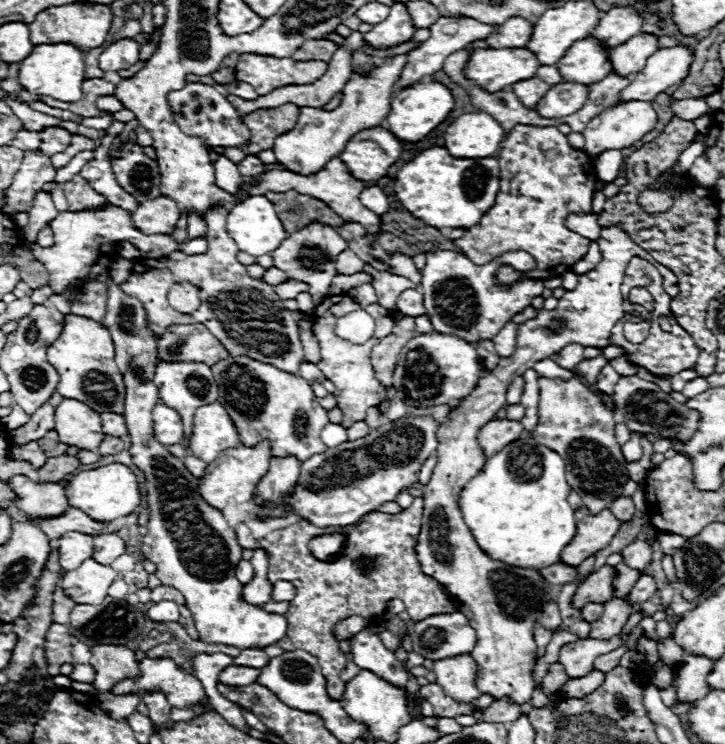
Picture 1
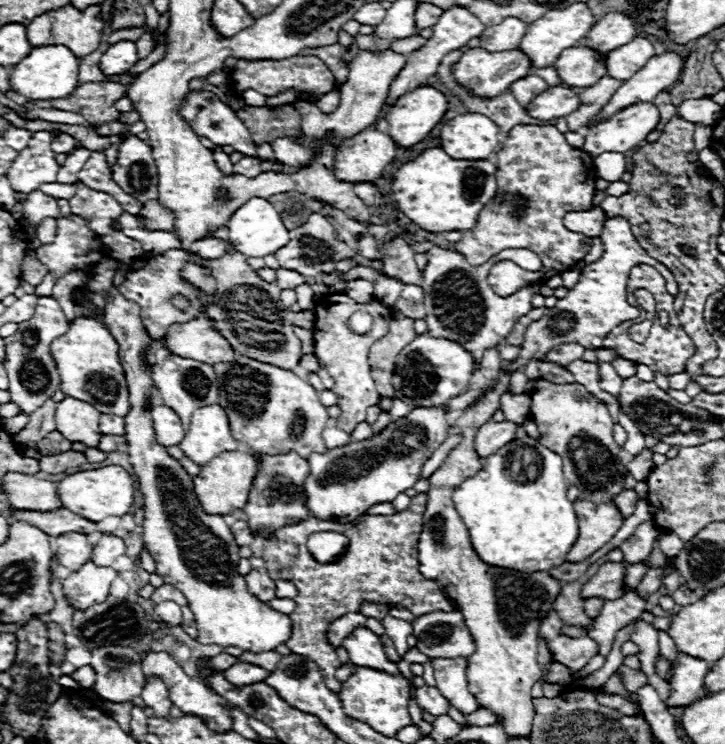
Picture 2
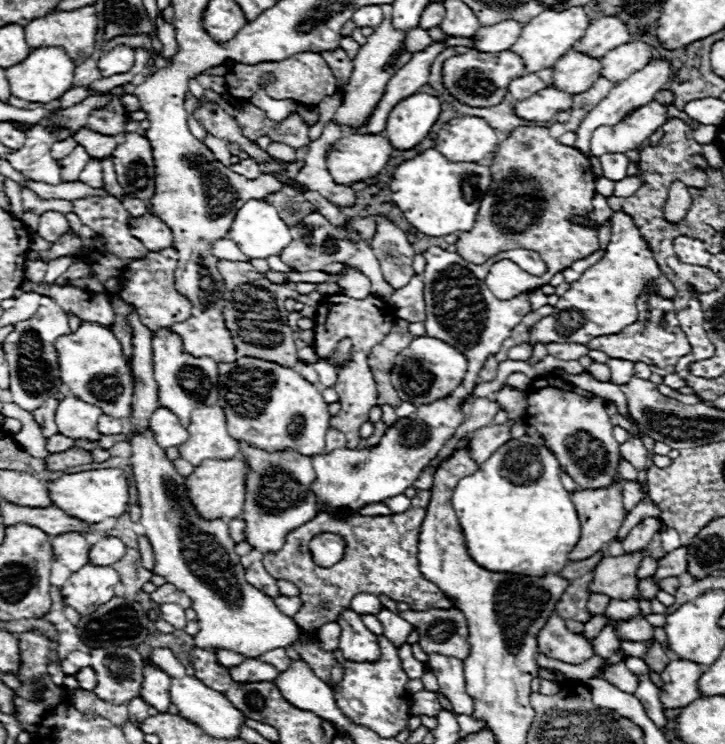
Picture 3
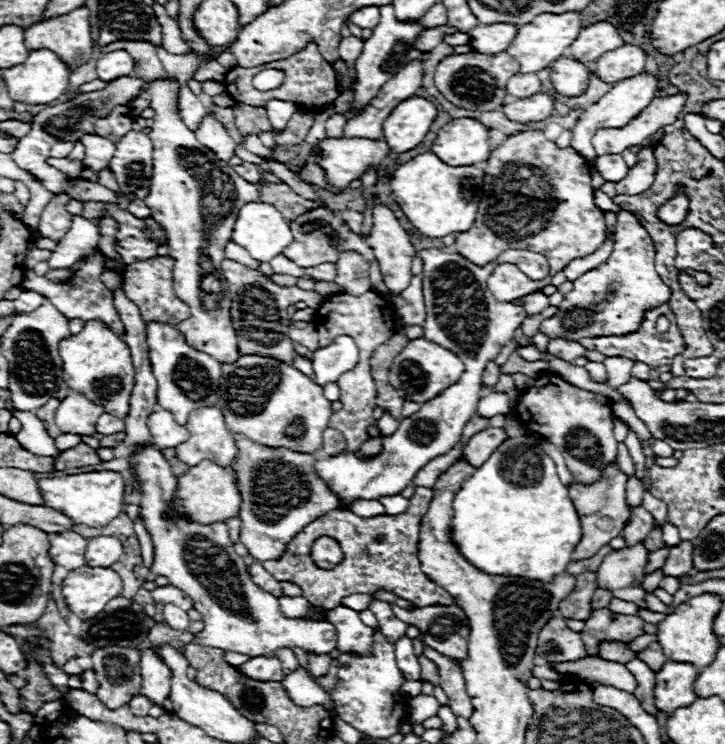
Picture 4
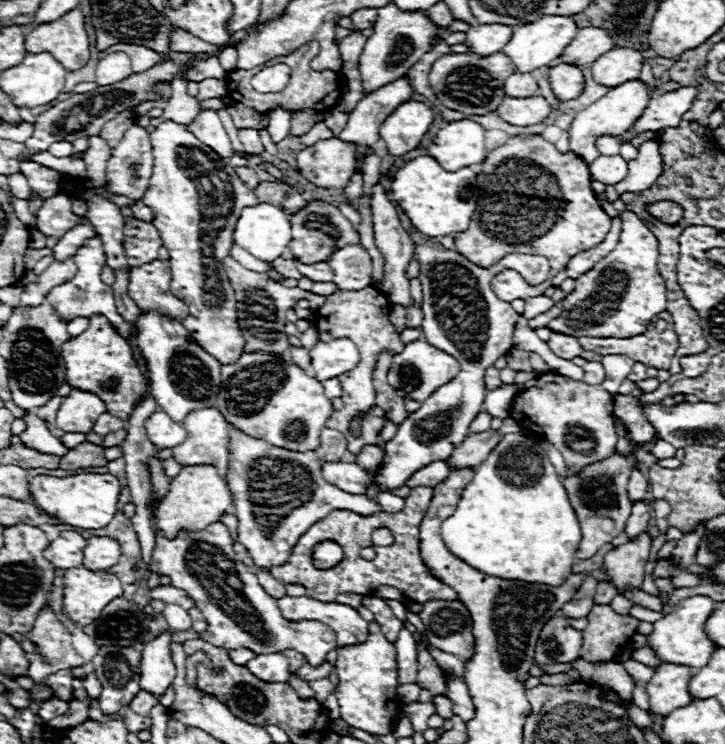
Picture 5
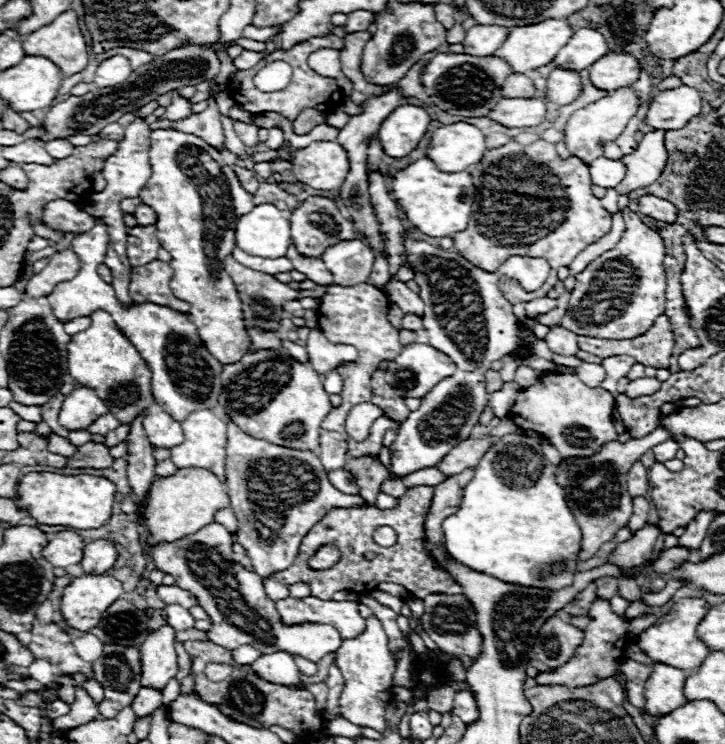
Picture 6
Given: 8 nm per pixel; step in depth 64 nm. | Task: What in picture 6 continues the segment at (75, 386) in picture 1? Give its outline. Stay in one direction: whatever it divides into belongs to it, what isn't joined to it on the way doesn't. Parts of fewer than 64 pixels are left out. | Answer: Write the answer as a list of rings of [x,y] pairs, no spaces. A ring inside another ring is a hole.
[[[98,310],[92,316],[92,324],[88,330],[74,334],[68,342],[68,374],[74,382],[82,386],[92,386],[100,398],[108,404],[110,414],[120,418],[120,422],[132,422],[142,410],[148,410],[154,404],[152,388],[150,388],[150,370],[138,350],[126,340],[126,336],[118,330],[114,320]]]

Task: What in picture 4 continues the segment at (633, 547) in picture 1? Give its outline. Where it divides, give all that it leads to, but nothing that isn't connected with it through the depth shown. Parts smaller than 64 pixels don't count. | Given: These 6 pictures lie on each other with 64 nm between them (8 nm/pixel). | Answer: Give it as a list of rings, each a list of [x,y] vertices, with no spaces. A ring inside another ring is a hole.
[[[642,506],[634,508],[632,516],[630,516],[630,524],[622,530],[622,538],[626,540],[626,546],[634,546],[634,544],[644,542],[654,526],[656,526],[656,522],[650,512],[646,512]]]

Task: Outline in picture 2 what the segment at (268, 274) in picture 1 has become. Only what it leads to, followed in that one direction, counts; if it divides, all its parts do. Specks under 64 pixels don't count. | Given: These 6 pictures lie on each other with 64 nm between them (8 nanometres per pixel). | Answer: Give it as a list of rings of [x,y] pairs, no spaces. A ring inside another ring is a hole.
[[[282,268],[275,270],[274,284],[281,288],[294,288],[302,283],[306,283],[306,277],[291,270],[284,270]]]

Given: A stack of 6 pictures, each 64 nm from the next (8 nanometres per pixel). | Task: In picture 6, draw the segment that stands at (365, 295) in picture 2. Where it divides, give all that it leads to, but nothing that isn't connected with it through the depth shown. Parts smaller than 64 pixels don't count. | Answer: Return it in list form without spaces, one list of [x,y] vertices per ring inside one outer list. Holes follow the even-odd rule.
[[[360,240],[334,244],[320,258],[334,274],[334,284],[338,286],[356,286],[360,282],[368,282],[374,264],[370,248],[364,246]]]

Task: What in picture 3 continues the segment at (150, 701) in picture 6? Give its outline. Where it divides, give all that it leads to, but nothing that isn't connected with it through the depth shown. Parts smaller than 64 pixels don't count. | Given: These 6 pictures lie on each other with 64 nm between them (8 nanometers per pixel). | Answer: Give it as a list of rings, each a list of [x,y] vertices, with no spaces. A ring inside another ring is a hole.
[[[138,696],[134,698],[130,704],[128,704],[128,712],[130,712],[130,718],[132,718],[132,724],[136,728],[140,728],[140,722],[144,722],[144,718],[148,718],[148,704]]]

